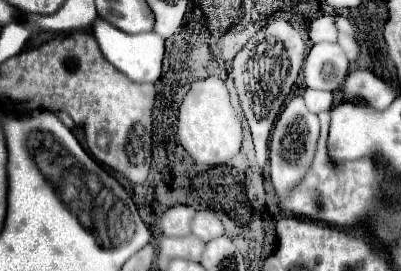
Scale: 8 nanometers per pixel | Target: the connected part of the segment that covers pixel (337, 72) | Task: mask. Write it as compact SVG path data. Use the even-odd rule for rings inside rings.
M314 44L302 66L304 82L316 90L338 90L348 74L348 66L350 62L338 44Z

